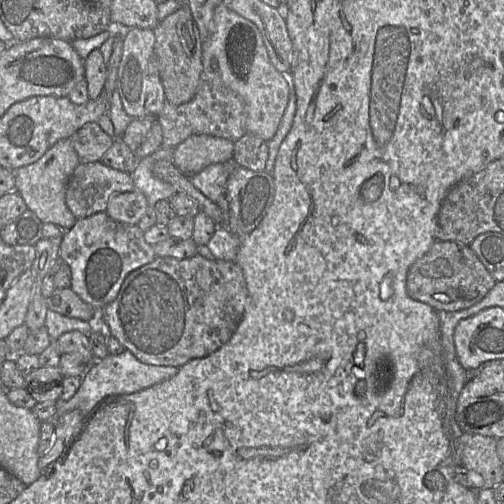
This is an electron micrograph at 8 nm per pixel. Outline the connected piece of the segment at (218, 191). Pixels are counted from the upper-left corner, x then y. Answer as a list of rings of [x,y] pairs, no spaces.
[[[234,161],[212,164],[190,177],[191,183],[205,197],[216,203],[220,195],[226,194],[226,183],[235,167]]]

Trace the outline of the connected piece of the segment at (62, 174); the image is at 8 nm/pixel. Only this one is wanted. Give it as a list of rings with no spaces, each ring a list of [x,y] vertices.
[[[71,138],[59,140],[36,162],[14,171],[16,191],[22,196],[27,208],[35,213],[43,224],[56,224],[71,229],[76,218],[66,205],[66,188],[74,169],[80,163]]]

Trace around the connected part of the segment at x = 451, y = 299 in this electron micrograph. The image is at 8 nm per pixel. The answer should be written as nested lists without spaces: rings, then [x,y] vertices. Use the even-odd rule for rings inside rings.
[[[436,240],[428,252],[409,268],[406,290],[412,299],[428,304],[438,313],[447,313],[473,306],[485,297],[495,283],[469,245]]]

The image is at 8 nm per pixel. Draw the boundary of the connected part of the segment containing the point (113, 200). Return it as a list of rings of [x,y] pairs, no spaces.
[[[134,189],[131,192],[112,194],[108,201],[106,213],[117,222],[137,225],[148,206],[144,194]]]

